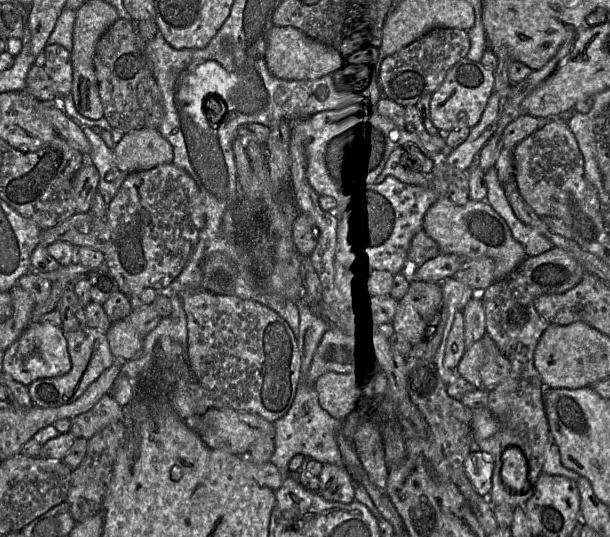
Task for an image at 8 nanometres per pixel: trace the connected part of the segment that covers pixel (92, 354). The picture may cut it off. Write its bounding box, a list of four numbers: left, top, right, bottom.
[28,326,115,408]

